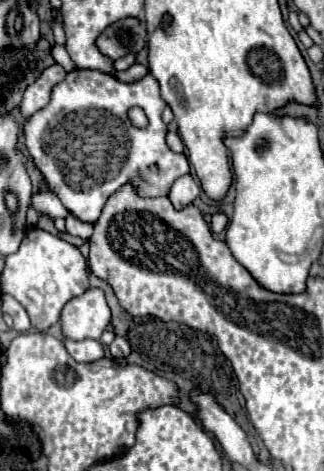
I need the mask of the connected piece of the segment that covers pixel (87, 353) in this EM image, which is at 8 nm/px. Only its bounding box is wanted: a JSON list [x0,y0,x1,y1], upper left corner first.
[65,339,103,363]

